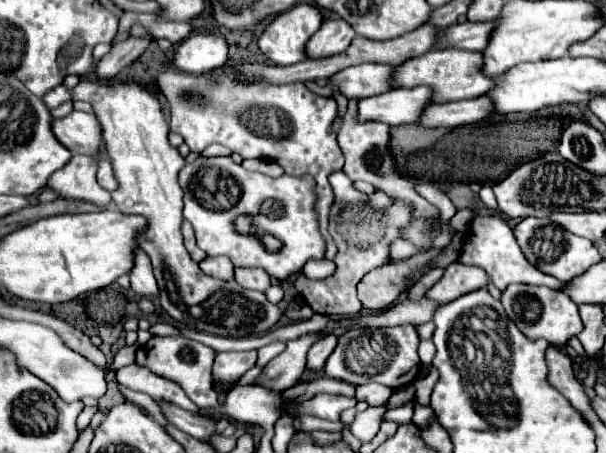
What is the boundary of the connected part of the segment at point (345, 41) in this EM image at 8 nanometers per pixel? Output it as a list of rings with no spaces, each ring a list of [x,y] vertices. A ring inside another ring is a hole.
[[[326,19],[320,29],[314,33],[314,37],[308,41],[306,53],[308,57],[330,57],[344,53],[352,39],[356,37],[356,31],[348,21],[344,19]]]

